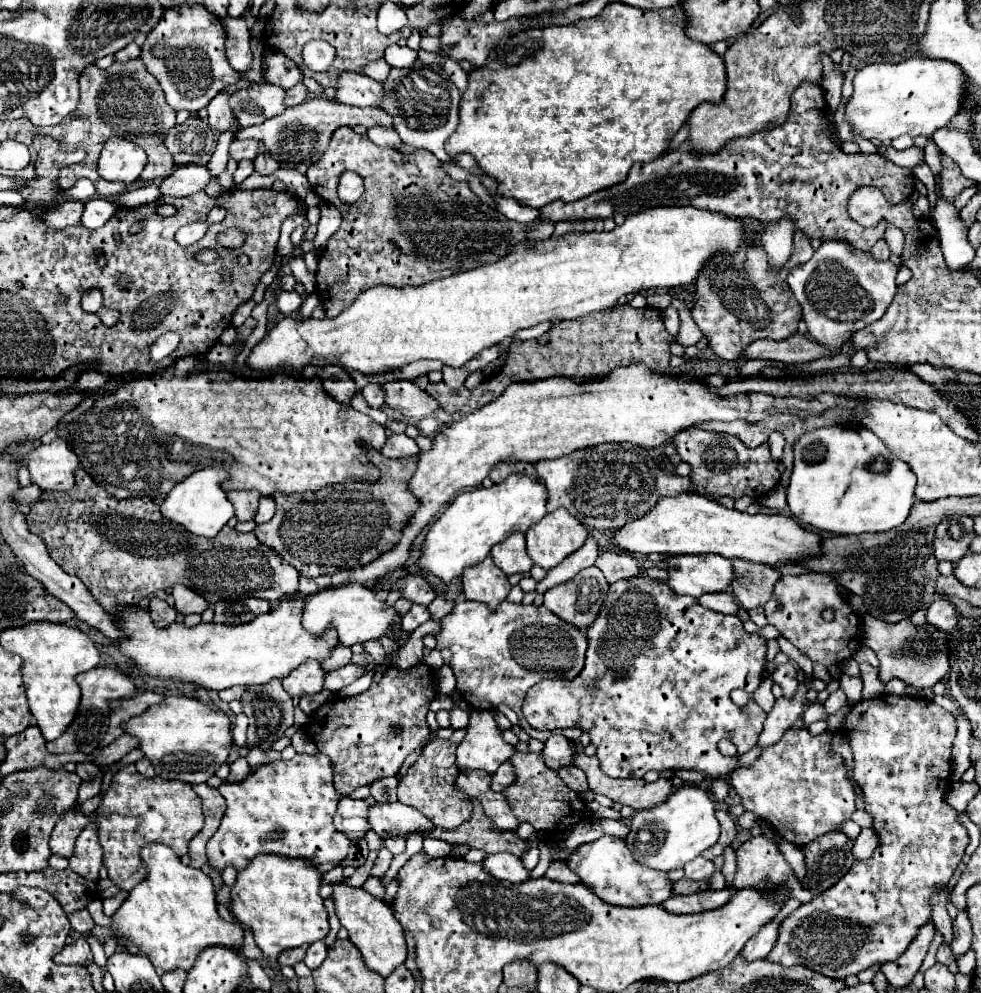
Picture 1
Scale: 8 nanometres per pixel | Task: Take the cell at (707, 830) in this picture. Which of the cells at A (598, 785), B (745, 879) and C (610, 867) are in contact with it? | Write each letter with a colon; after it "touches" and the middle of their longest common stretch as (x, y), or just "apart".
A: touches (656, 804)
B: apart
C: touches (640, 862)

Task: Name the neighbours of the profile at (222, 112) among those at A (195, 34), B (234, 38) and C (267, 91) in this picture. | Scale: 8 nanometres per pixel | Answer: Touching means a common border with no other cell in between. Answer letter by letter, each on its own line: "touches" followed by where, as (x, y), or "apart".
A: touches (213, 98)
B: apart
C: touches (232, 112)

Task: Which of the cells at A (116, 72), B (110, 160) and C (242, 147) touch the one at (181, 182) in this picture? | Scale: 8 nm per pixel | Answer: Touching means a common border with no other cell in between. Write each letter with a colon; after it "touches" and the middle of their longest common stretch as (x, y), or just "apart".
A: touches (167, 176)
B: apart
C: apart

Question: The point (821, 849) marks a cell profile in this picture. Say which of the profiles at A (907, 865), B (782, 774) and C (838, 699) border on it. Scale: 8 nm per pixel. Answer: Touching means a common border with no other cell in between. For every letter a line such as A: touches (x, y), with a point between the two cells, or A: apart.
A: touches (838, 880)
B: touches (819, 836)
C: apart

